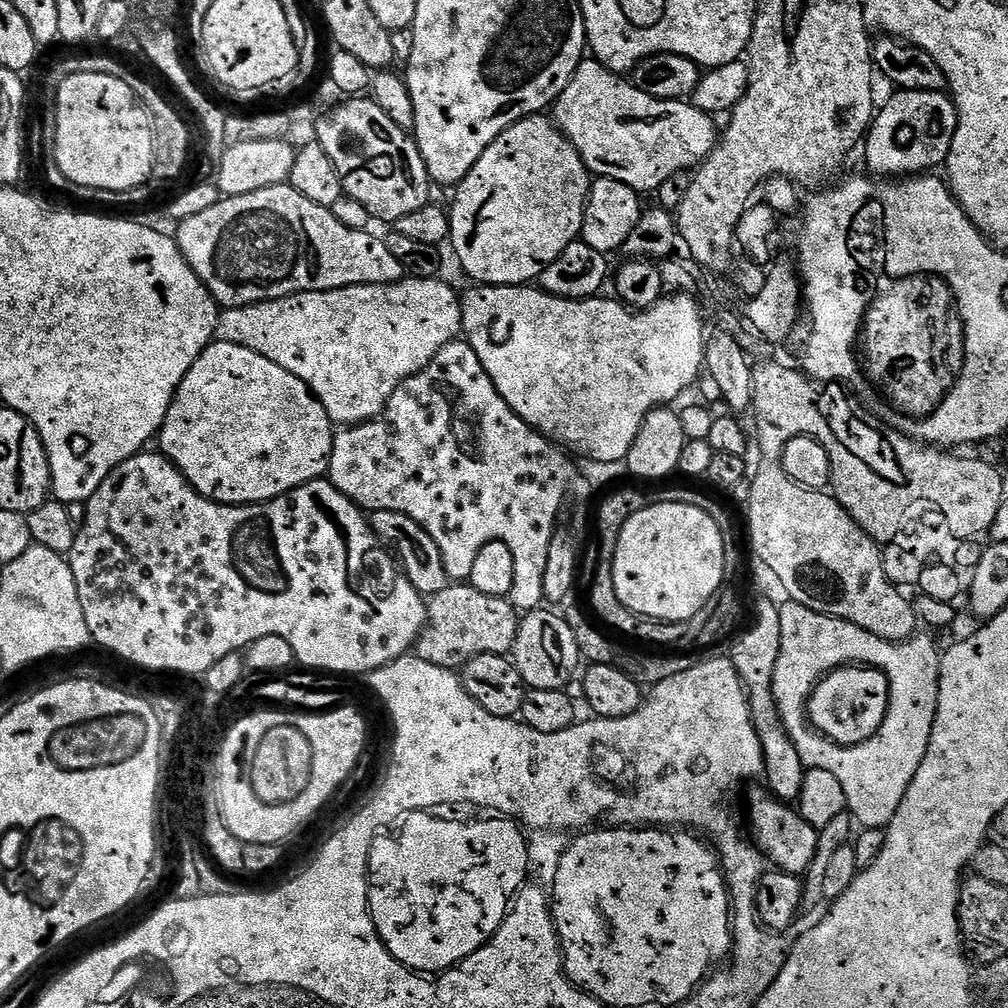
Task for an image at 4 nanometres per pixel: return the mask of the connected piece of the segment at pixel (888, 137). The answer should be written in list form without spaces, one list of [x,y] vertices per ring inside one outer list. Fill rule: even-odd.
[[[906,91],[894,92],[884,105],[879,107],[873,117],[872,126],[864,140],[866,146],[866,162],[871,173],[884,178],[900,178],[904,175],[919,175],[947,161],[952,149],[953,136],[957,130],[956,103],[945,92],[938,91]]]

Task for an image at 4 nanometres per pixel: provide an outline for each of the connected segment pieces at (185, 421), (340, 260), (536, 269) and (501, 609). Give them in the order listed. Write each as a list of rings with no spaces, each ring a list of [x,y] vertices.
[[[213,340],[206,350],[202,350],[200,357],[190,366],[186,378],[176,388],[176,393],[172,399],[170,410],[164,419],[158,433],[159,451],[167,456],[175,464],[176,469],[187,478],[192,489],[199,496],[205,496],[207,500],[215,500],[217,504],[267,504],[268,501],[285,496],[286,493],[294,491],[298,486],[308,484],[311,480],[319,480],[327,473],[330,454],[332,453],[332,438],[334,435],[334,425],[332,419],[326,414],[322,402],[317,396],[313,396],[312,391],[290,370],[282,370],[278,362],[270,362],[270,358],[262,358],[254,350],[246,350],[246,346],[234,346],[234,342],[222,342]]]
[[[291,183],[270,186],[266,190],[254,190],[254,194],[238,194],[237,196],[223,197],[210,210],[202,210],[202,214],[194,214],[194,218],[186,218],[179,221],[177,232],[174,232],[176,245],[180,247],[180,253],[186,258],[186,262],[198,274],[198,278],[210,290],[210,294],[216,299],[221,309],[225,308],[245,308],[251,304],[261,304],[267,300],[277,300],[293,296],[299,292],[325,292],[326,290],[338,290],[339,288],[349,288],[359,284],[396,284],[405,279],[406,273],[402,262],[390,254],[387,243],[376,236],[371,236],[371,231],[362,229],[351,229],[350,226],[343,225],[333,214],[331,208],[318,206],[318,202],[310,202],[298,190],[293,188]]]
[[[537,114],[514,122],[484,151],[482,158],[478,158],[478,162],[470,170],[470,174],[466,174],[464,181],[455,189],[456,197],[453,198],[452,204],[450,203],[450,215],[452,217],[450,245],[452,244],[453,250],[456,251],[456,256],[460,259],[465,274],[472,279],[472,282],[480,286],[495,286],[497,284],[528,286],[539,281],[542,270],[546,270],[546,266],[555,262],[571,243],[578,240],[584,225],[584,208],[588,205],[589,187],[590,173],[588,167],[584,165],[584,159],[580,157],[578,150],[568,140],[567,136],[561,132],[551,115]]]
[[[452,582],[434,594],[427,606],[428,621],[414,645],[415,655],[420,656],[422,662],[456,670],[475,656],[508,656],[511,653],[521,621],[511,599],[482,594],[467,582]]]

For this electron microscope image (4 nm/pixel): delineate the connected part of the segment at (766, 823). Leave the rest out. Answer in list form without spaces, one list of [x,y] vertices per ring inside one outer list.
[[[767,787],[756,788],[748,796],[748,820],[752,823],[751,839],[757,848],[772,860],[779,871],[788,875],[803,877],[816,857],[820,833],[810,822],[800,817],[791,803],[772,795]]]

